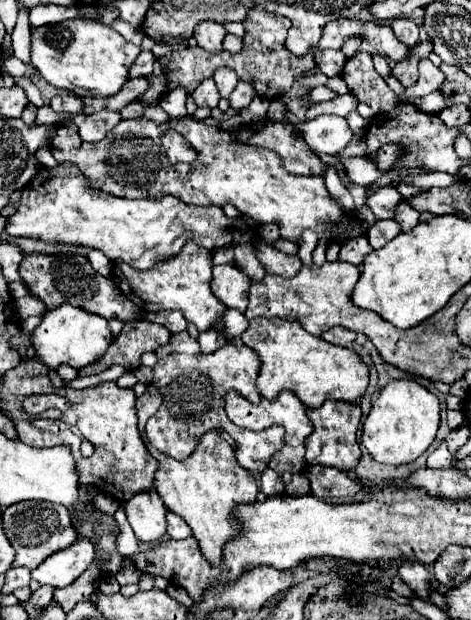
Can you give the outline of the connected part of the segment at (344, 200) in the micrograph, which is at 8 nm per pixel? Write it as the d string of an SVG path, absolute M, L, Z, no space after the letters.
M331 166L327 172L325 172L325 186L327 186L327 190L331 196L337 196L339 200L341 200L341 204L347 208L347 210L355 210L353 208L353 198L351 198L351 194L343 188L343 184L341 184L341 180L339 180L339 176L337 176L337 172L335 172L335 168Z

